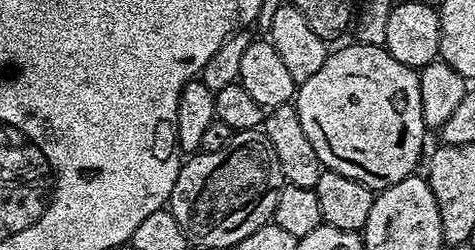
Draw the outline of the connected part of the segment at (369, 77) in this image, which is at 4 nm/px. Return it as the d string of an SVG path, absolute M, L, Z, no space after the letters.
M351 43L329 51L322 70L297 87L294 106L327 171L346 174L373 190L389 188L413 175L425 155L420 78L417 69L402 66L387 48Z

